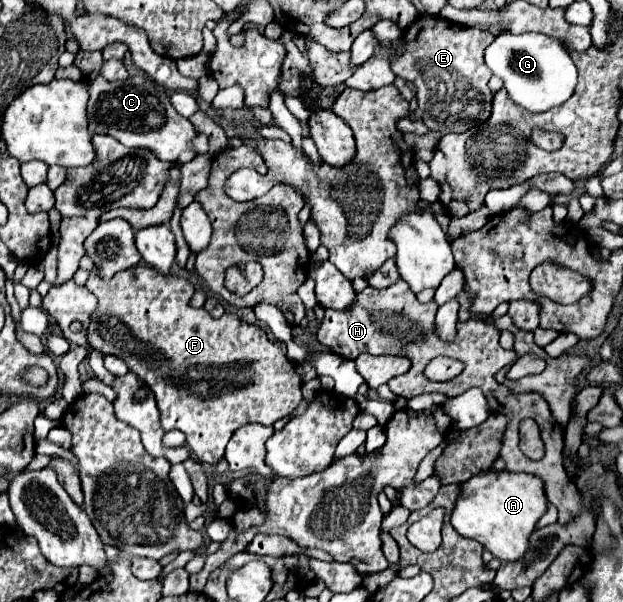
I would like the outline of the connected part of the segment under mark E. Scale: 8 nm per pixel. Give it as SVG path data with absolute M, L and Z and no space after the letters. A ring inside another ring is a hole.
M418 17L410 29L406 29L406 35L402 37L404 53L400 57L394 57L392 71L416 85L416 99L418 99L418 111L424 121L424 125L430 131L438 131L442 135L448 133L466 133L472 127L484 125L492 111L492 97L494 93L488 87L490 81L490 69L484 63L484 49L494 41L494 33L482 27L464 27L458 23L450 23L446 19L438 17Z

